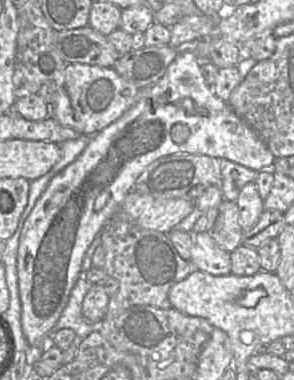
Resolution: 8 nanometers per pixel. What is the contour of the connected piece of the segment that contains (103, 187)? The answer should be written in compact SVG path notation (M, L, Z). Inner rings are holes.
M193 49L179 50L177 57L168 66L165 74L161 79L159 79L153 85L140 88L136 96L136 101L131 108L129 108L126 112L123 113L121 117L108 125L106 128L89 137L89 142L84 151L72 163L66 166L62 171L60 171L51 179L44 192L36 201L29 216L25 220L20 234L17 257L17 275L21 300L21 326L24 337L30 345L42 347L48 346L48 339L52 336L52 329L54 328L64 308L66 307L70 293L76 281L81 276L81 265L87 249L89 248L94 238L100 234L109 219L120 209L122 202L124 201L127 194L133 190L136 180L141 175L141 173L149 164L158 158L178 152L207 155L215 158L226 158L230 161L239 163L247 168L257 171L261 171L265 167L273 166L276 159L258 132L253 129L251 125L247 123L247 121L241 118L231 108L228 102L218 98L214 93L213 87L208 86L202 74L201 60L198 58Z

